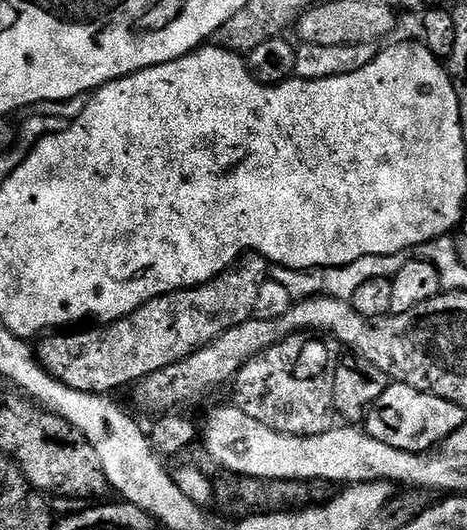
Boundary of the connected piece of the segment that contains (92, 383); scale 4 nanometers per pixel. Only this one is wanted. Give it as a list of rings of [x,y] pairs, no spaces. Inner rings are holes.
[[[248,251],[226,273],[220,273],[212,281],[164,293],[125,317],[100,324],[103,325],[100,329],[87,329],[84,333],[55,331],[44,336],[44,341],[37,345],[37,359],[69,387],[86,393],[110,394],[115,391],[111,389],[130,386],[148,373],[180,361],[225,330],[248,320],[257,307],[257,294],[269,280],[267,268],[267,258]]]

